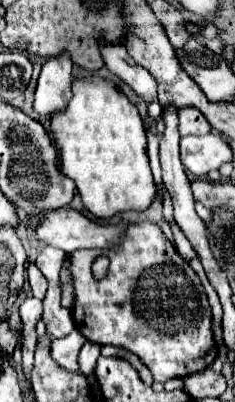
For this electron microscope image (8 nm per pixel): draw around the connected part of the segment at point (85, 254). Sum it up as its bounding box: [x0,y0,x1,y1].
[72,222,218,384]

